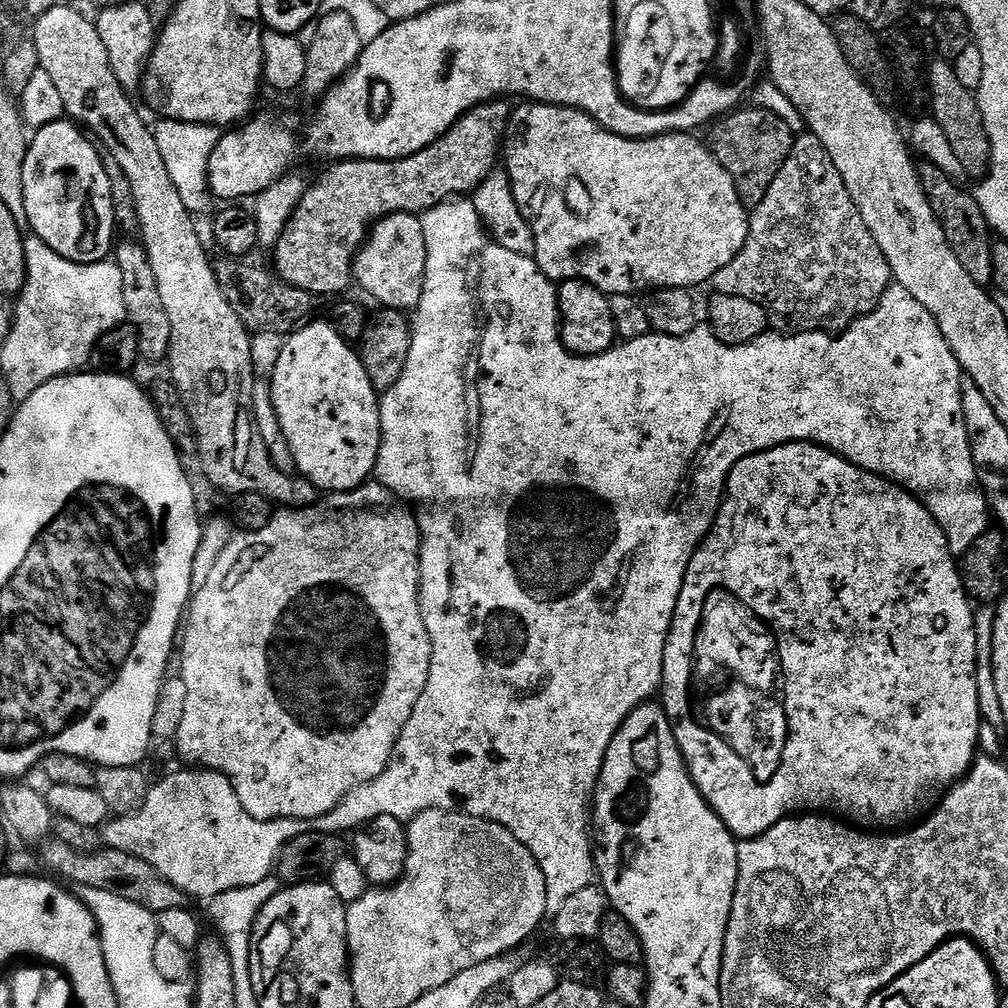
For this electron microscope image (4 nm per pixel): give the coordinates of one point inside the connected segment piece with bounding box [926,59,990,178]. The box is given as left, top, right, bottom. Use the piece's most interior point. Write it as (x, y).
(955, 107)

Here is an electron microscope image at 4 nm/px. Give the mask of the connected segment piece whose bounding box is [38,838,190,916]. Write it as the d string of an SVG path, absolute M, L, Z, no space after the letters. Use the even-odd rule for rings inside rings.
M59 838L47 839L41 847L43 848L39 849L38 856L43 867L52 870L54 872L52 874L57 877L62 876L60 878L71 885L91 886L96 890L109 891L130 901L133 907L139 909L142 907L152 912L151 915L154 916L164 910L189 907L190 898L184 891L178 890L168 880L158 876L148 862L143 862L125 851L114 850L107 846L98 852L79 850Z

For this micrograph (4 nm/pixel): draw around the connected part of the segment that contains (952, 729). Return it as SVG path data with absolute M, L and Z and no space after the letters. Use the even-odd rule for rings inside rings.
M783 444L747 456L730 470L720 502L720 511L716 514L708 537L696 549L686 570L686 576L736 576L736 584L744 586L762 584L770 576L776 576L776 588L780 586L782 590L784 586L784 608L776 612L778 622L763 628L774 634L771 643L776 647L780 672L784 675L782 703L788 719L788 737L785 749L780 753L778 770L771 779L764 782L754 778L751 768L738 766L732 774L718 774L720 784L696 786L702 798L732 831L733 837L752 840L770 830L778 821L787 820L793 814L820 814L825 810L841 817L849 816L844 818L856 826L868 826L872 816L880 824L900 824L903 820L912 819L915 821L919 812L929 811L933 803L931 792L944 787L947 789L972 767L978 756L976 743L980 740L980 728L982 729L976 677L978 642L974 604L964 591L958 560L948 548L946 534L938 526L936 519L929 514L928 507L921 504L912 493L890 480L885 480L883 476L876 476L873 472L854 466L837 452L831 452L821 444Z

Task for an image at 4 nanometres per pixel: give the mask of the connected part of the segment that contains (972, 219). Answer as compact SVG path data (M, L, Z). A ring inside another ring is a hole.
M921 163L918 171L926 198L934 210L937 222L942 226L942 234L946 234L946 242L950 242L950 250L954 250L958 262L962 262L962 270L966 270L966 274L970 274L970 278L974 278L976 284L991 285L994 236L975 195L969 189L967 192L967 187L956 183L930 163Z

